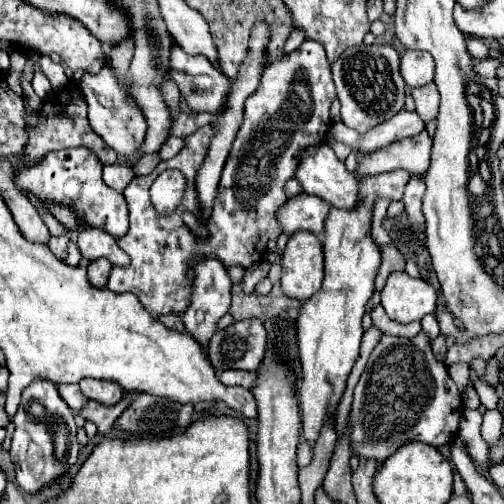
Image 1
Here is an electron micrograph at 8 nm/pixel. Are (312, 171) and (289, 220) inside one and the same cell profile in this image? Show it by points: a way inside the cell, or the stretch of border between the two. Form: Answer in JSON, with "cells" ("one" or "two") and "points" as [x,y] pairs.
{"cells":"two","points":[[304,193],[311,194],[312,196],[318,196],[318,198],[325,200],[325,203],[327,203],[327,205],[330,205],[331,207]]}

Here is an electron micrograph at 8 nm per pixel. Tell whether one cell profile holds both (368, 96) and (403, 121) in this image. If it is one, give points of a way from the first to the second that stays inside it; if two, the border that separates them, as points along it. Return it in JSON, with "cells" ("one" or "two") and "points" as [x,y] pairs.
{"cells":"two","points":[[342,121],[348,128],[353,128],[361,132],[361,135],[364,135],[378,124],[389,120],[404,109]]}

